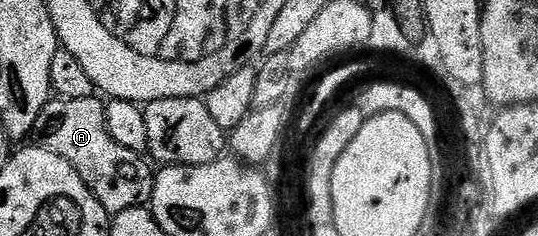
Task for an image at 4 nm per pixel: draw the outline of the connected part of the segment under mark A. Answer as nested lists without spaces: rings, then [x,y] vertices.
[[[93,96],[71,101],[47,101],[44,111],[40,111],[40,119],[36,119],[32,141],[37,148],[52,151],[52,155],[60,155],[72,163],[80,179],[84,179],[88,191],[92,191],[107,213],[113,215],[145,206],[149,202],[154,190],[155,170],[150,169],[151,162],[143,154],[122,149],[120,143],[108,135],[106,106],[98,100],[97,96]]]

